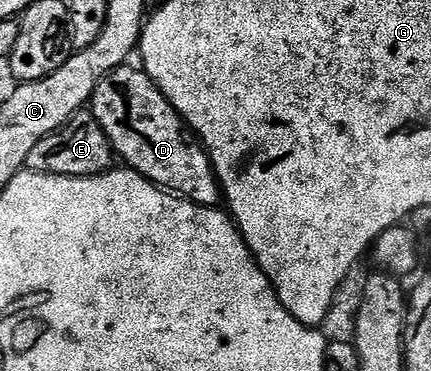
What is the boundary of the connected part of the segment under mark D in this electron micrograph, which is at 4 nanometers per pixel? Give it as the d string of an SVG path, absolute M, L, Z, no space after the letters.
M131 67L114 68L111 75L95 87L95 93L91 95L89 101L90 111L103 133L107 135L107 140L117 153L118 159L120 156L130 171L168 192L174 192L185 200L203 204L207 208L216 207L221 200L221 189L219 180L215 177L215 167L207 157L206 148L192 135L187 125L183 123L179 111L167 101L165 94L147 77L142 67Z

